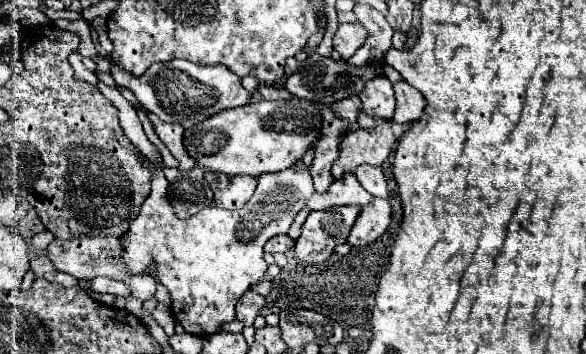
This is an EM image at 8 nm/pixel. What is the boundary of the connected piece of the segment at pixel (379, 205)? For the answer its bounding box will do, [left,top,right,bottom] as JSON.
[348,200,392,248]

